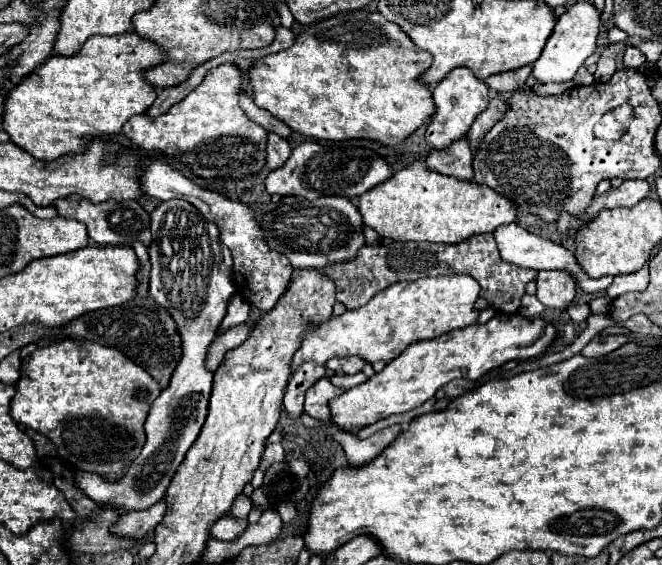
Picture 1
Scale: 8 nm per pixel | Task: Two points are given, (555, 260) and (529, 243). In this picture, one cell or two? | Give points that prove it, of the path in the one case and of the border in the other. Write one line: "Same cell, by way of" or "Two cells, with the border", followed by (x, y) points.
Same cell, by way of (546, 246)

